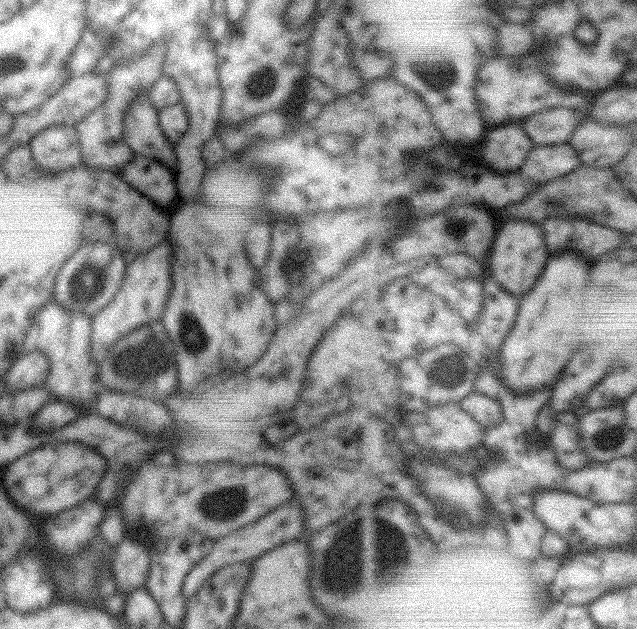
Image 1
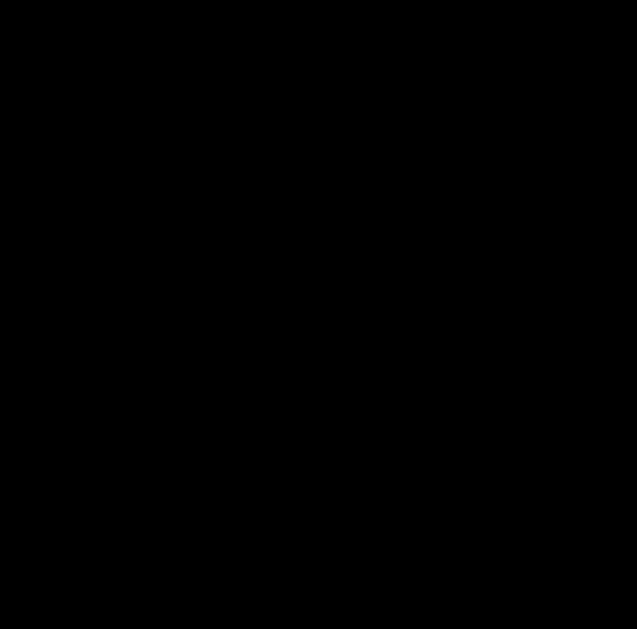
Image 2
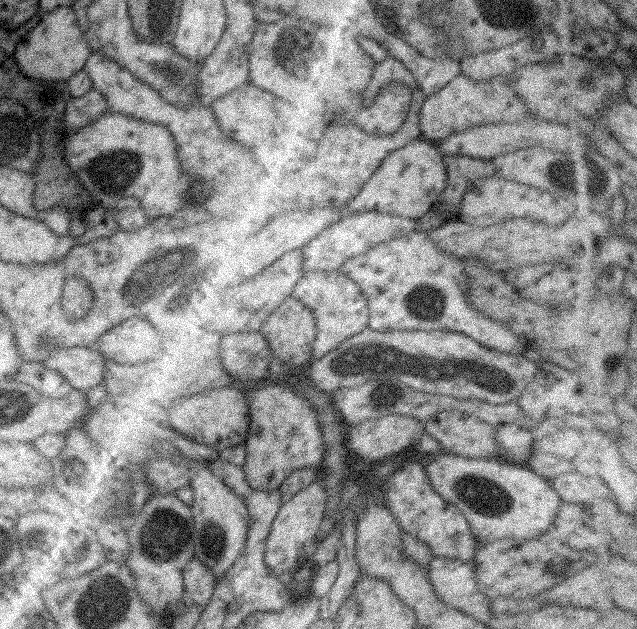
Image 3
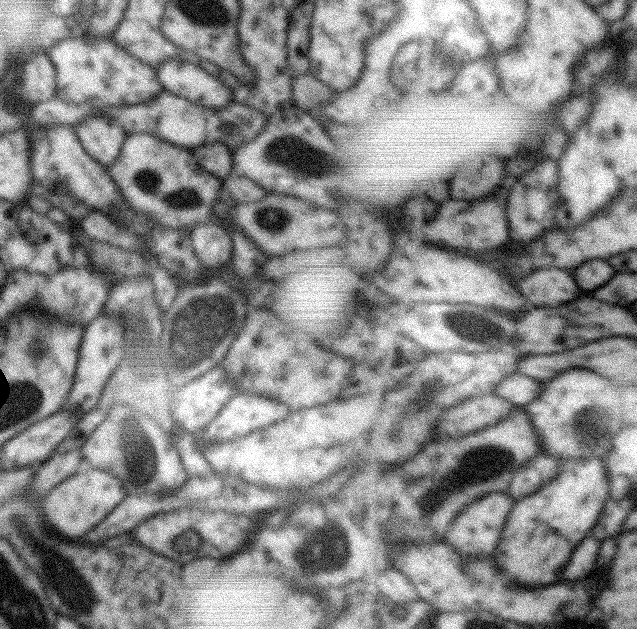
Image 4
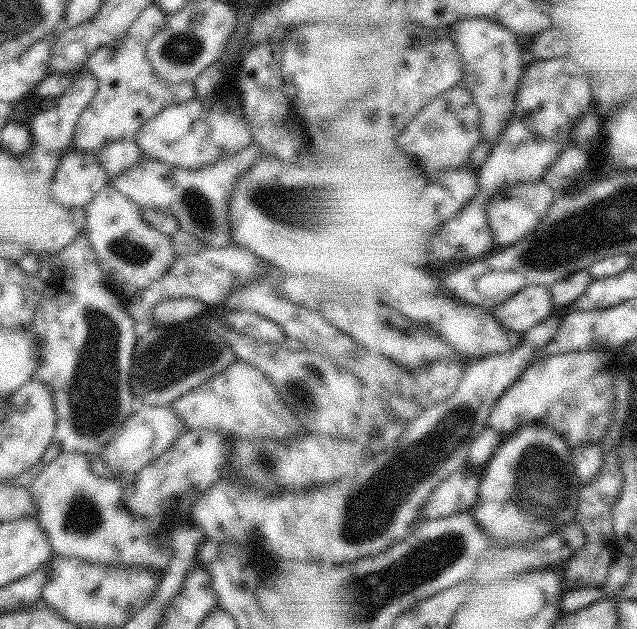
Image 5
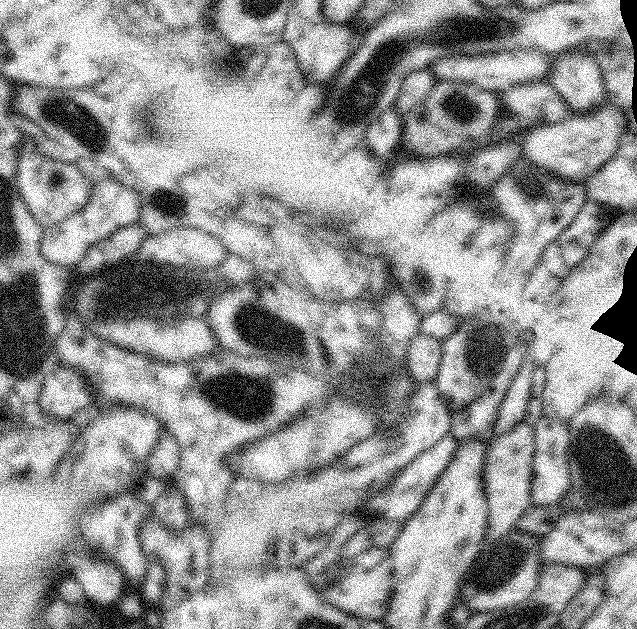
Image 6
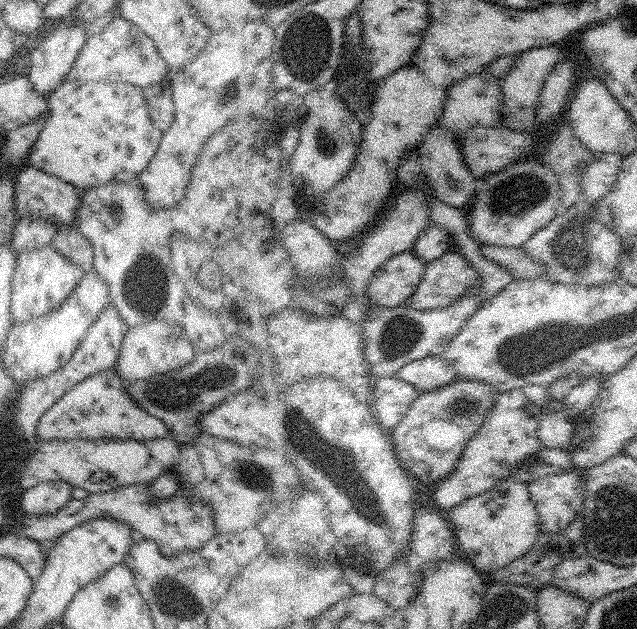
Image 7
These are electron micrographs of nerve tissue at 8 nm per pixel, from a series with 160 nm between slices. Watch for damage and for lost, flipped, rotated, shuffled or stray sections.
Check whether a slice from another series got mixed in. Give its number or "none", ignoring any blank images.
3

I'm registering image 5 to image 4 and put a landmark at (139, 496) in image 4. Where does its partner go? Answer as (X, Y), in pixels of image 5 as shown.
(74, 542)

